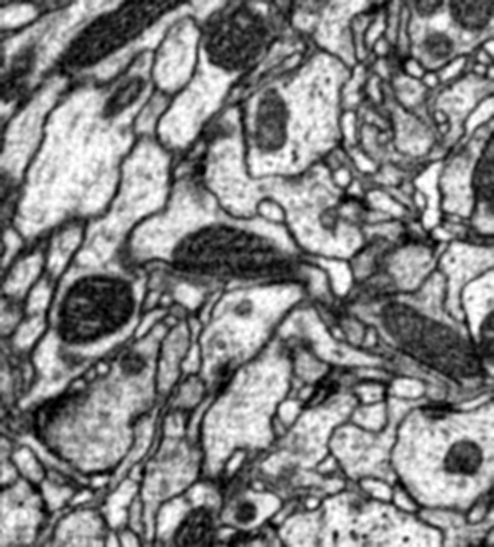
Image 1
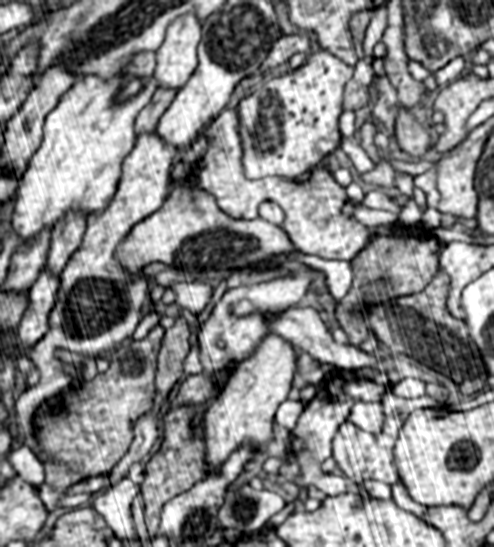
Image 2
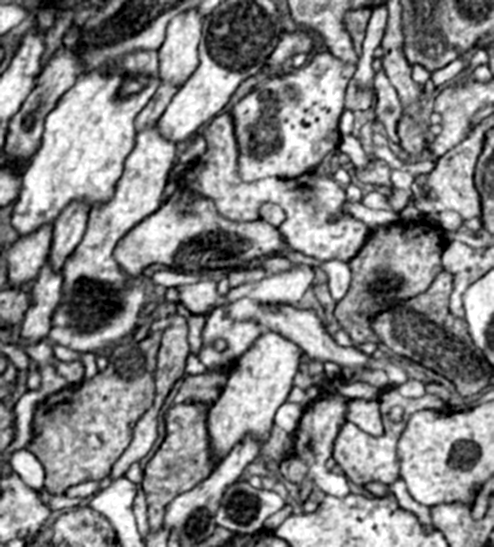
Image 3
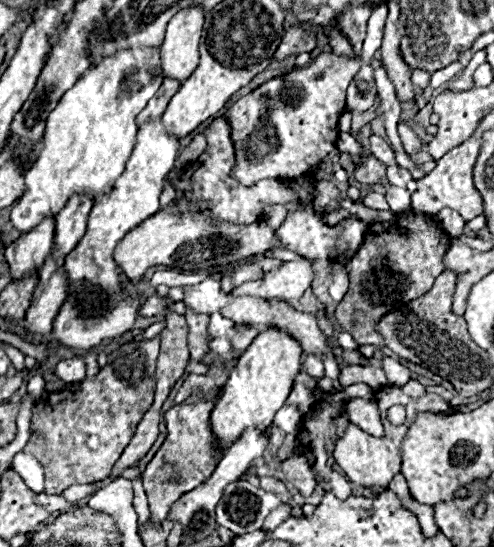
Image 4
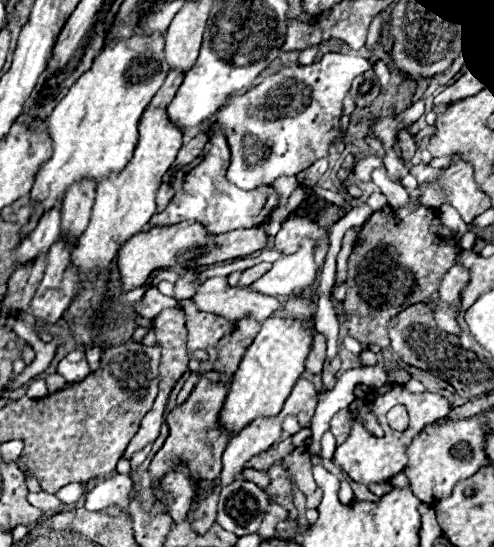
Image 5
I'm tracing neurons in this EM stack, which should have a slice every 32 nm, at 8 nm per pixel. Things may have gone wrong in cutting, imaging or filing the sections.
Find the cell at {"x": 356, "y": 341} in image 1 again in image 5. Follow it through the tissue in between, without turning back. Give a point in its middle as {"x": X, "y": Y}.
{"x": 399, "y": 258}

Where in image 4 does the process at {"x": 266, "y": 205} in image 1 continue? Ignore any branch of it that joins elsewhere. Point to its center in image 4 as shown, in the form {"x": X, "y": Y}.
{"x": 275, "y": 216}

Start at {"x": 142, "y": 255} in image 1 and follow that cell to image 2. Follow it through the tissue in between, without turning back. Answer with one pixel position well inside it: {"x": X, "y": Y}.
{"x": 191, "y": 233}

